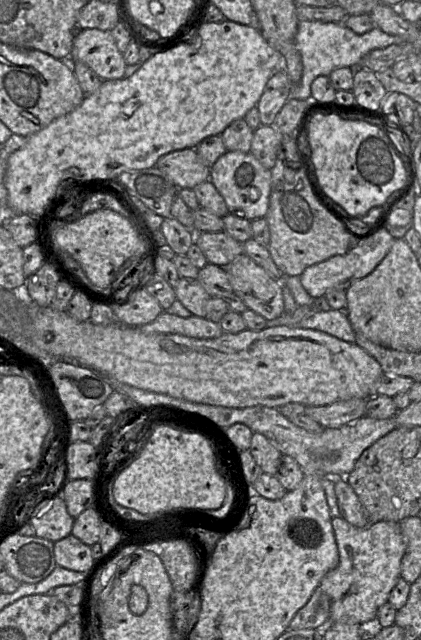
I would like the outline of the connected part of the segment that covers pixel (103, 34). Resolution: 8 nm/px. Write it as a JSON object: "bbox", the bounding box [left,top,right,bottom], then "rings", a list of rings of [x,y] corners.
{"bbox":[68,27,127,80],"rings":[[[78,27],[68,62],[85,64],[102,80],[122,79],[127,66],[109,31]]]}

